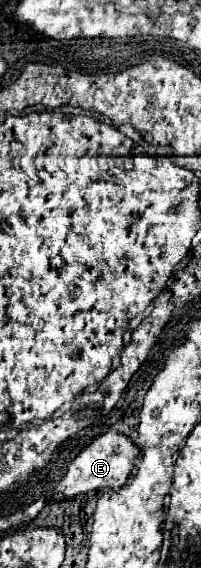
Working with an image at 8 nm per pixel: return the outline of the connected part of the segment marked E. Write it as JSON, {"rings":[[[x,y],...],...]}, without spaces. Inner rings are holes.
{"rings":[[[108,431],[108,433],[100,435],[98,439],[94,439],[88,447],[84,447],[74,457],[74,461],[68,465],[68,471],[62,477],[62,481],[56,485],[56,489],[58,489],[58,493],[62,493],[65,499],[96,491],[96,489],[118,489],[126,483],[138,457],[140,457],[140,449],[124,433]]]}

